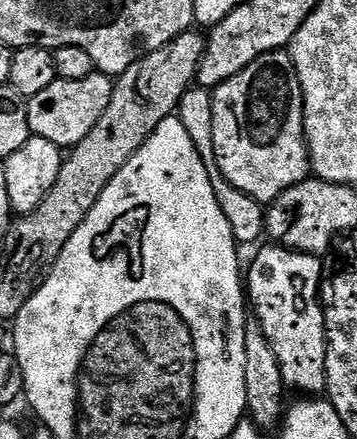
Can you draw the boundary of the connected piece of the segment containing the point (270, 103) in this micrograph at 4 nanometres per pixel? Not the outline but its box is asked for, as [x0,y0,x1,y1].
[212,51,311,206]

